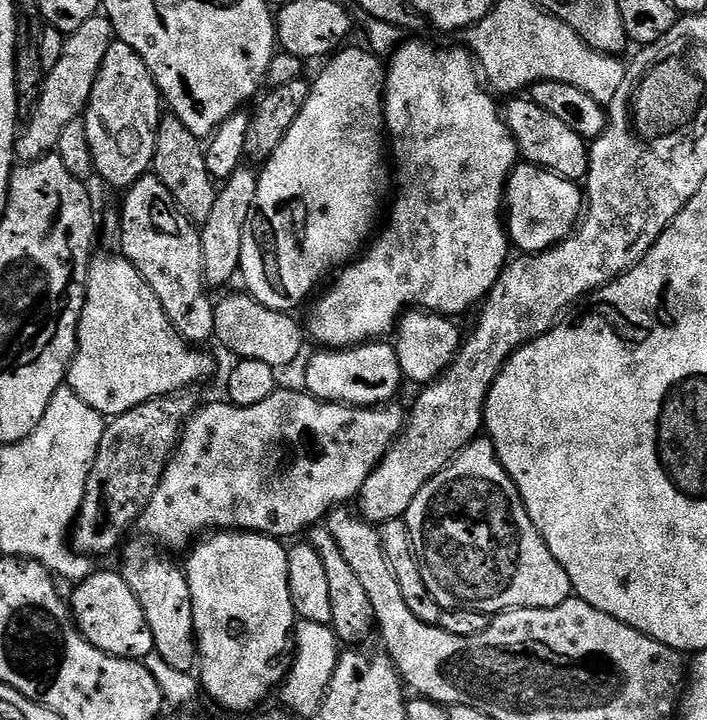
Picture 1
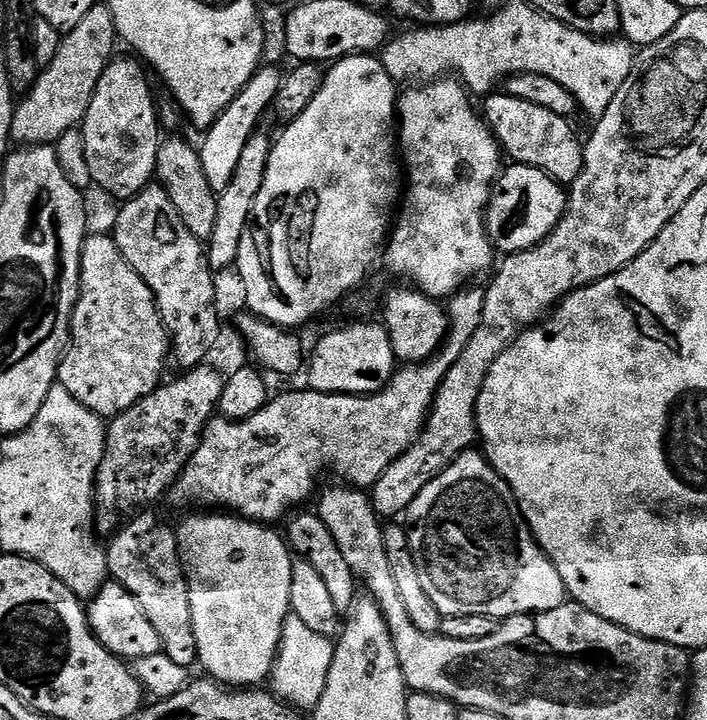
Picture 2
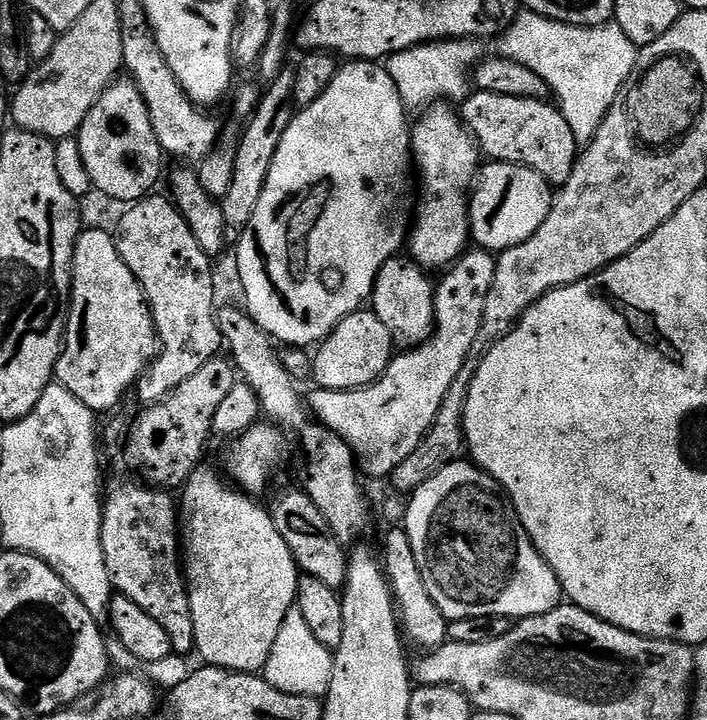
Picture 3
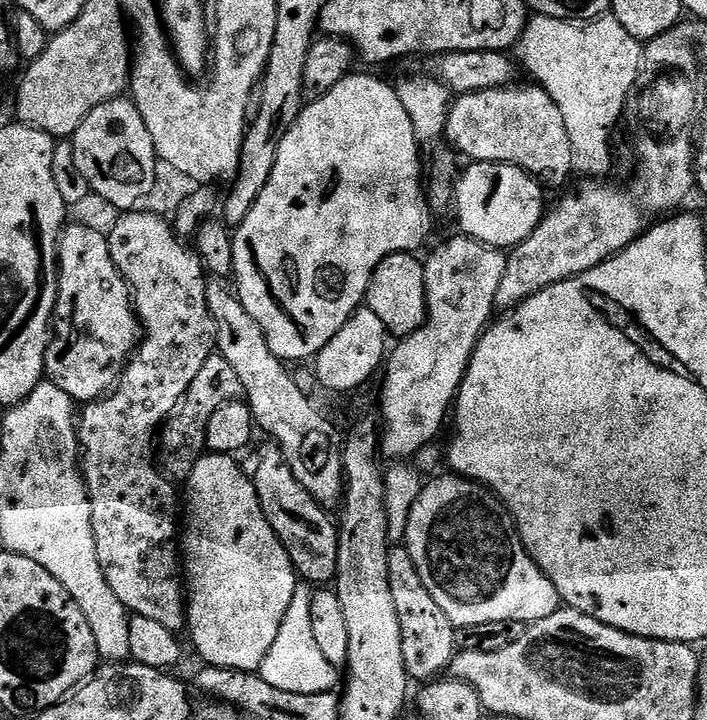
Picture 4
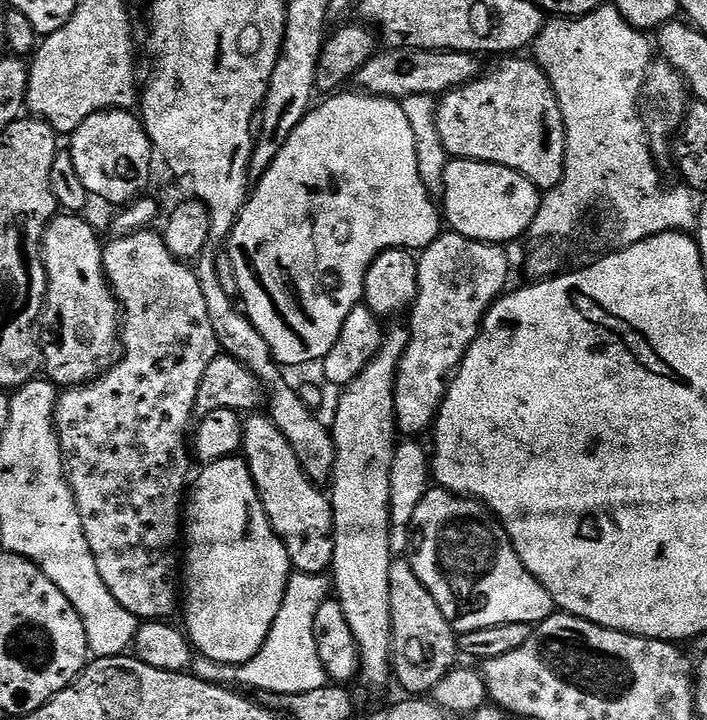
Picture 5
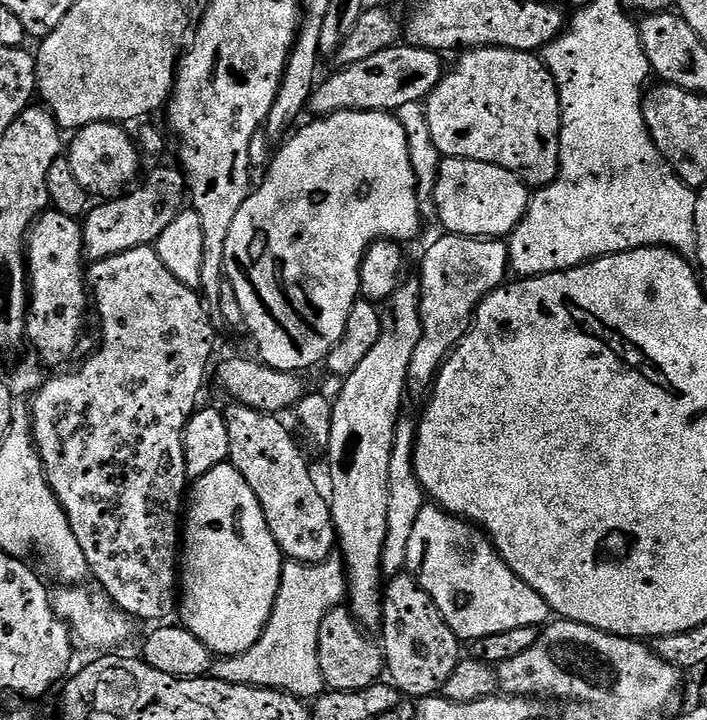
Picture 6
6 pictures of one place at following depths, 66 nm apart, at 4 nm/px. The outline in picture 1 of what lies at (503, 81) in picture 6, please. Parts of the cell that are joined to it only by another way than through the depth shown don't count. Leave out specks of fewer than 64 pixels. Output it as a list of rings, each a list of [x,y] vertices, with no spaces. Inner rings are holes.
[[[516,98],[506,108],[508,129],[516,139],[519,155],[529,164],[550,170],[567,180],[583,181],[588,174],[589,145],[584,137],[574,134],[570,126],[564,125],[554,114],[546,114],[531,98]]]

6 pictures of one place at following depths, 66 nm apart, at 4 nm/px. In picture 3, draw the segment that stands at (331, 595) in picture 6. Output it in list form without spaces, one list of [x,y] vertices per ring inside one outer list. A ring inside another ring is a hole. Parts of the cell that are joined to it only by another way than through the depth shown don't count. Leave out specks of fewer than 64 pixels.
[[[292,607],[282,622],[282,630],[278,630],[278,638],[274,638],[274,646],[270,650],[270,658],[264,663],[262,675],[278,690],[295,696],[327,697],[328,687],[332,681],[333,653],[306,626],[306,618],[302,618],[302,610]]]

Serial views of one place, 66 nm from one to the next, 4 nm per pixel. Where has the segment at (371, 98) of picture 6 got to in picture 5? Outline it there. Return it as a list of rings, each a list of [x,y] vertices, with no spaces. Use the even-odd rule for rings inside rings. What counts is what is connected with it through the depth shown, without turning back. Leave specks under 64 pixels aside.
[[[388,48],[387,50],[377,51],[376,56],[370,58],[370,62],[366,62],[366,66],[362,66],[362,70],[358,70],[354,84],[357,89],[367,92],[369,96],[388,96],[392,100],[401,102],[408,96],[431,96],[436,98],[445,92],[451,92],[454,88],[461,88],[463,84],[468,84],[471,80],[481,75],[482,67],[480,68],[480,60],[481,57],[479,55],[471,52],[439,52],[438,50],[418,50],[417,48]]]

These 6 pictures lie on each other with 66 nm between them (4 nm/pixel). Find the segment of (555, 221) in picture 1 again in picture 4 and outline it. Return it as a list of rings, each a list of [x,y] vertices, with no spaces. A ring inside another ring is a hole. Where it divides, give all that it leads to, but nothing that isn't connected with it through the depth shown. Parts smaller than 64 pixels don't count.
[[[472,162],[467,166],[469,168],[459,173],[454,184],[454,209],[456,208],[456,220],[460,223],[459,231],[472,240],[501,250],[511,250],[526,238],[530,238],[530,234],[534,234],[534,230],[546,215],[546,207],[544,208],[546,192],[540,181],[535,180],[530,173],[509,164]]]

